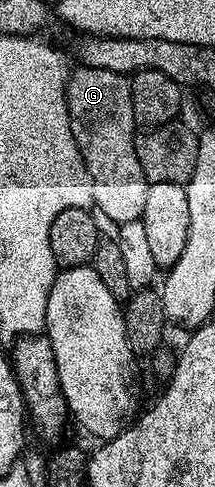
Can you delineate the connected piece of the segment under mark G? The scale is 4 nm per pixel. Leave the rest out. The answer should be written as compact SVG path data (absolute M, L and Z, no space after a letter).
M77 67L69 74L69 81L65 84L65 102L67 103L67 111L69 112L69 122L71 123L71 135L75 135L75 143L79 147L79 151L83 155L83 163L87 167L87 171L91 175L91 187L93 188L93 204L96 212L107 220L114 221L114 226L119 227L123 223L131 223L132 221L141 220L143 215L143 206L147 204L147 191L149 190L149 180L143 175L143 167L139 167L139 155L135 155L135 122L133 119L133 108L131 107L131 87L129 86L130 78L123 73L115 71L107 71L106 69L87 69Z

